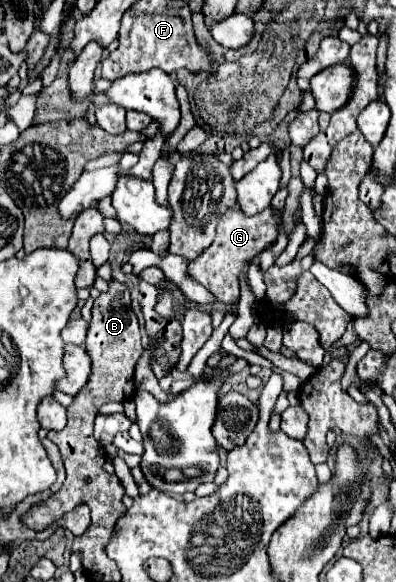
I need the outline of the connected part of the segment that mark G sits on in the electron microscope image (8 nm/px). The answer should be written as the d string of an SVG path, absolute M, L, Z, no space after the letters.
M267 207L267 211L261 211L259 215L253 217L243 215L243 211L239 209L227 209L221 215L221 221L217 225L217 237L211 243L211 247L207 247L207 251L203 251L199 259L193 259L187 265L189 277L201 283L215 297L215 301L233 305L239 299L239 275L243 267L247 265L249 259L259 255L277 239L279 229L281 229L281 221L273 217L271 207Z

